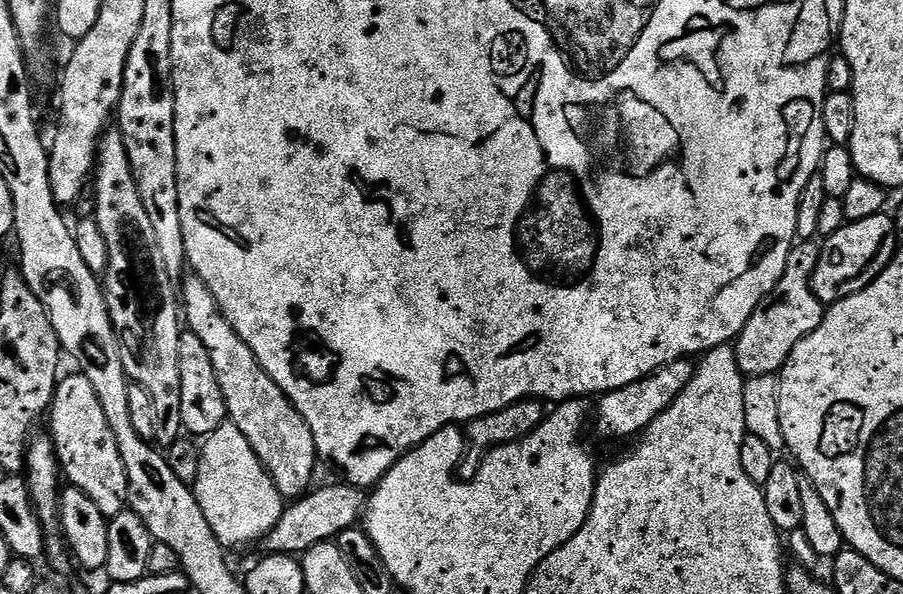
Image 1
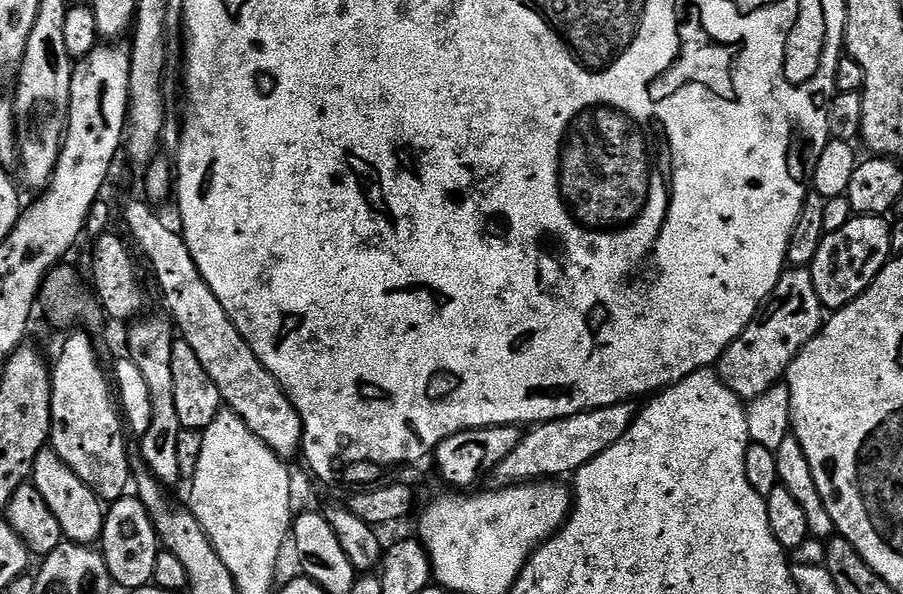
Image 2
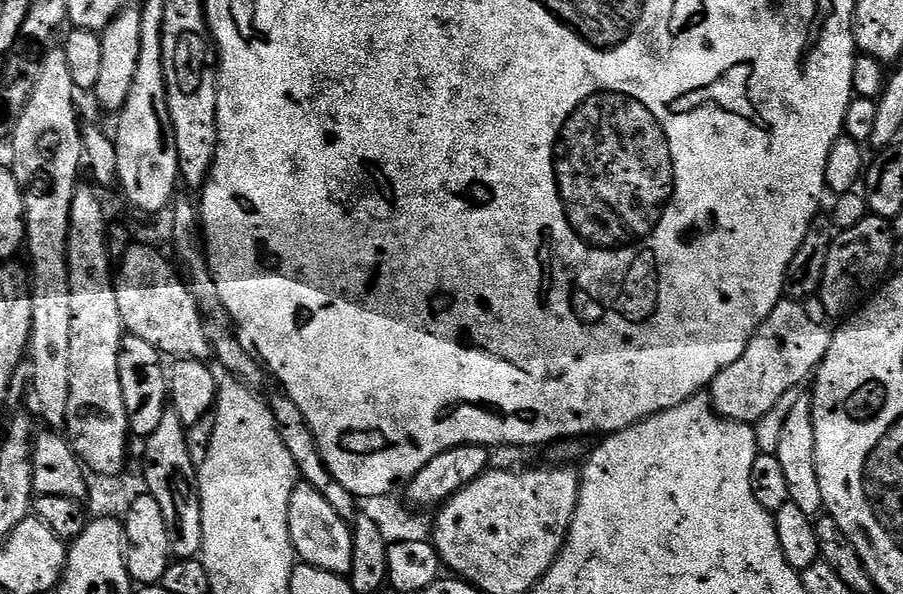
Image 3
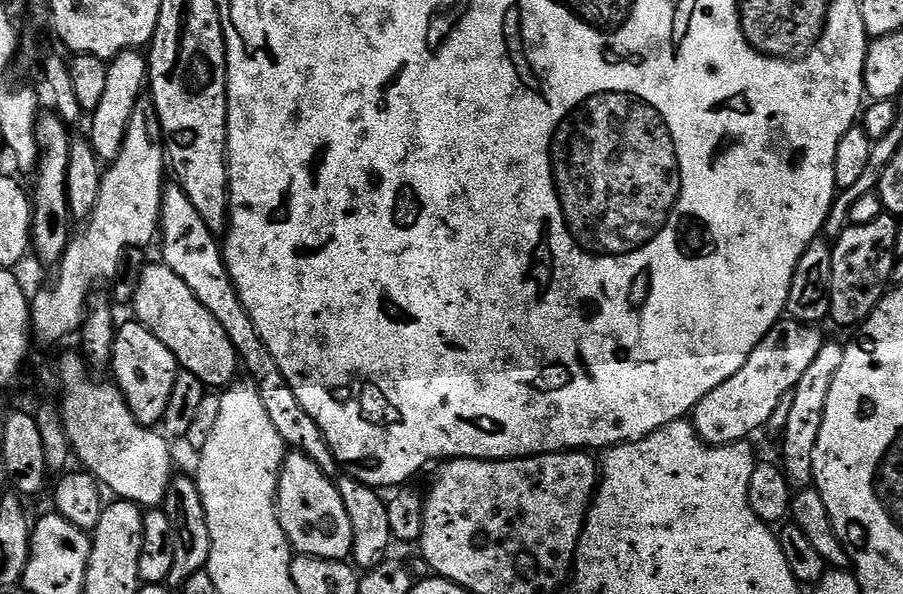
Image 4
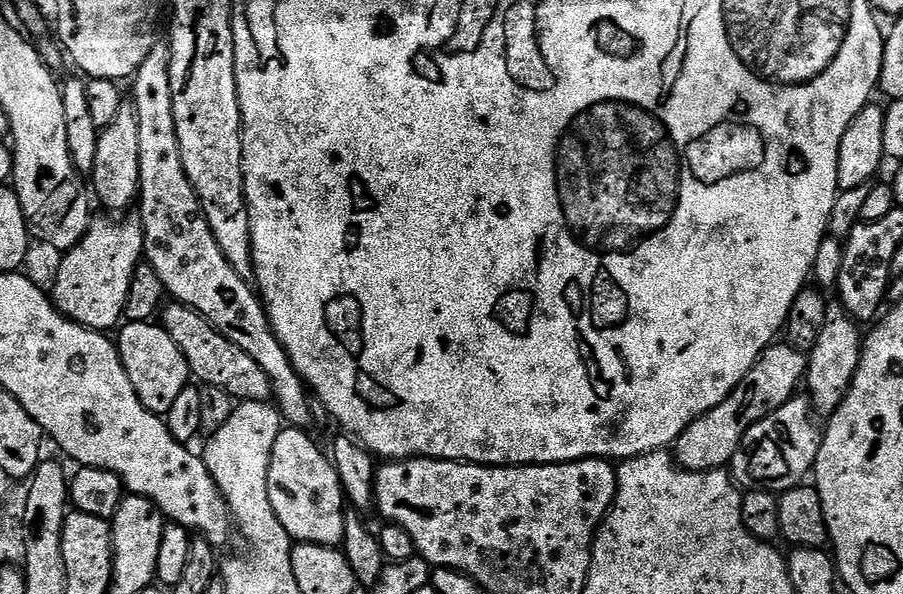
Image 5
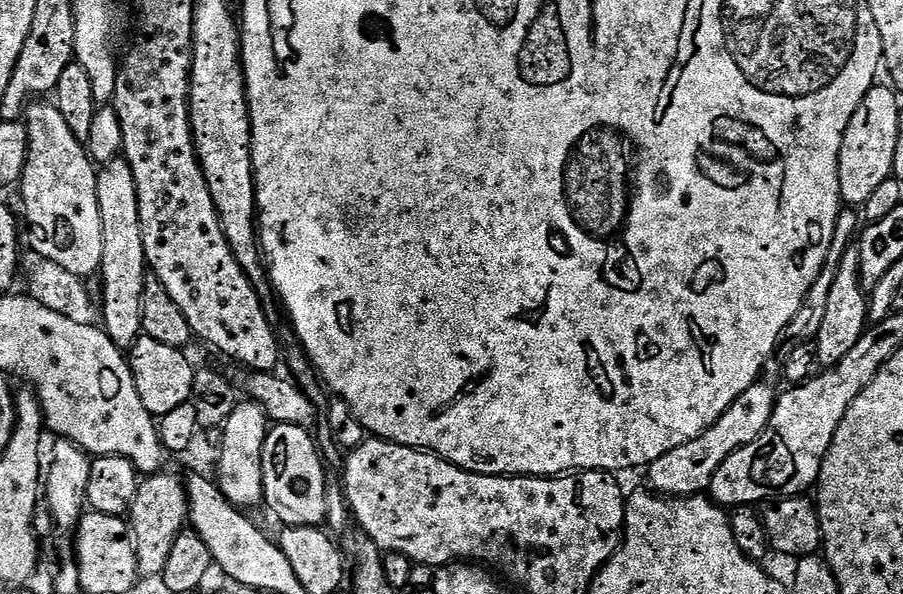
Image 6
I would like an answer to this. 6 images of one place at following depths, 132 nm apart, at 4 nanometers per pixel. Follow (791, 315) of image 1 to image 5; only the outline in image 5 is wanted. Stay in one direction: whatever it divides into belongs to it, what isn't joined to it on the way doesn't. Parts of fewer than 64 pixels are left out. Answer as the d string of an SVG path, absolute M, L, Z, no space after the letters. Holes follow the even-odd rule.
M776 342L765 348L760 359L744 375L742 382L738 382L738 386L727 398L722 402L718 402L718 406L714 406L714 410L710 410L705 416L700 416L690 426L686 426L686 430L682 430L682 434L677 438L674 445L674 459L676 463L681 468L685 468L691 472L714 472L731 465L734 454L736 453L736 447L742 442L746 430L750 430L750 426L754 426L759 420L766 418L774 410L778 410L778 406L782 406L789 399L795 397L798 392L796 387L799 384L801 387L807 371L807 355L799 352L791 344Z

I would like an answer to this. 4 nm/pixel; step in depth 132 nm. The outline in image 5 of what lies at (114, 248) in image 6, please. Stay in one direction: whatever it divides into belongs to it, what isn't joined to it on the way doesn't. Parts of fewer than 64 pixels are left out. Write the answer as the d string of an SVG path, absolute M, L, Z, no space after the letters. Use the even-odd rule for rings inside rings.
M130 102L121 103L120 109L117 112L117 117L114 118L114 122L110 122L110 126L106 126L105 128L100 129L100 137L98 138L98 155L94 158L94 170L90 173L90 188L94 193L95 199L96 196L101 200L102 203L105 204L106 207L109 208L109 213L112 214L120 214L125 210L123 208L133 207L134 201L137 199L139 190L140 190L140 155L138 154L138 114L136 113L136 107Z

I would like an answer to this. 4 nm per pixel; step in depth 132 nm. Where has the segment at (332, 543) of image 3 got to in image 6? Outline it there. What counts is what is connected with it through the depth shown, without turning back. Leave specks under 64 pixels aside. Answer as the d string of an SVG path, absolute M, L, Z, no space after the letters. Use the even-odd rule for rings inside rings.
M279 424L269 427L268 437L262 450L262 482L264 483L263 503L281 520L281 525L307 528L320 526L327 521L326 514L326 486L329 477L326 473L326 465L317 451L317 445L313 433L309 429L294 424Z

